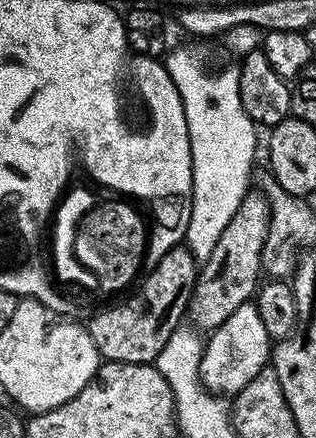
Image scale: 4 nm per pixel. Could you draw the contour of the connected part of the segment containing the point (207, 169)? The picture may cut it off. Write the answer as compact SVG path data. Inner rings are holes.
M173 50L169 55L163 58L167 72L171 76L171 80L175 84L175 88L179 92L179 96L183 100L183 112L187 116L187 132L189 133L189 143L191 144L191 164L193 165L193 207L191 208L191 220L187 224L187 232L183 239L184 245L189 247L193 253L194 259L204 260L211 256L211 252L215 249L215 244L219 241L219 236L223 236L223 228L227 228L227 223L231 221L231 216L235 216L235 212L239 208L239 204L243 200L243 196L249 193L251 183L249 177L253 174L253 157L257 154L257 133L259 127L257 123L251 120L251 116L247 116L247 112L243 112L243 100L239 100L239 69L236 65L225 66L222 70L208 70L205 62L201 59L201 54L197 50Z

